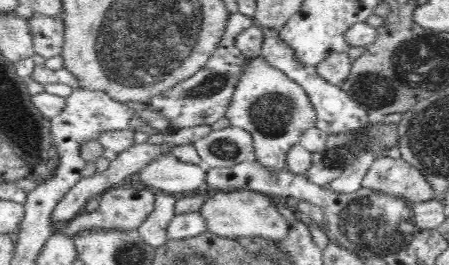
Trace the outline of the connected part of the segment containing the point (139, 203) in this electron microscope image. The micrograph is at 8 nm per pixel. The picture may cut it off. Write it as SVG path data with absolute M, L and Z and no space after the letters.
M114 187L99 196L99 206L91 213L82 212L69 221L63 223L62 228L55 232L60 232L74 239L74 236L88 232L88 230L137 230L137 228L152 214L155 207L155 194L151 190L136 190L136 188Z

